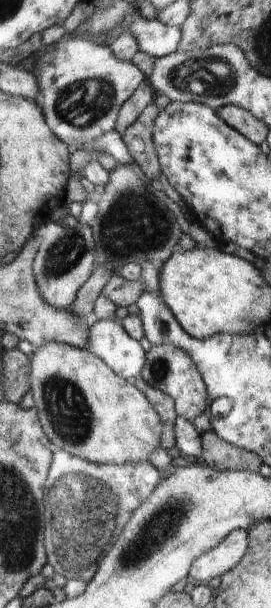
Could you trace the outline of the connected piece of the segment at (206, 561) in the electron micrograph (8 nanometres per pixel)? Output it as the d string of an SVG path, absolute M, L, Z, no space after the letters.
M235 529L220 545L193 562L190 579L208 584L214 577L221 577L223 573L230 572L248 553L249 545L248 533Z

